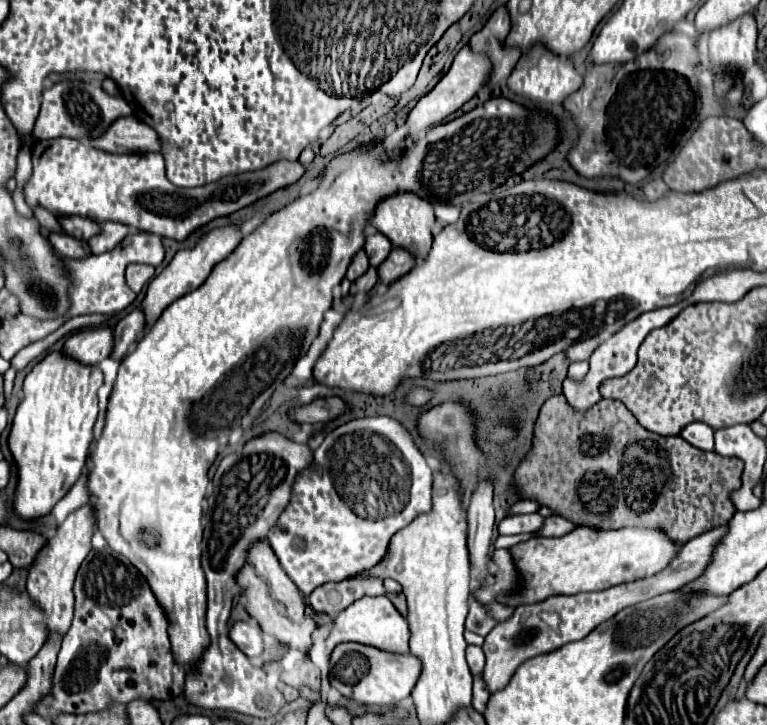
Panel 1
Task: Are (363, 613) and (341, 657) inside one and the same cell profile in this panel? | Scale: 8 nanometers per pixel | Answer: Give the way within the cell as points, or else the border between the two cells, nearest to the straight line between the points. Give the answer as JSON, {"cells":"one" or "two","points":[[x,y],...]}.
{"cells":"two","points":[[335,647],[341,643],[357,642],[376,647],[381,649],[381,651],[388,651],[389,653],[410,653]]}

